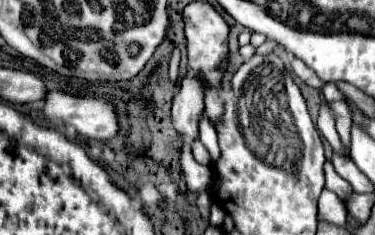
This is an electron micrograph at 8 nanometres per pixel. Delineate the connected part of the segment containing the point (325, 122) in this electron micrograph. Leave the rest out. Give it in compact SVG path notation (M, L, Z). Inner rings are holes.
M328 101L320 103L318 131L320 131L320 135L332 145L334 151L340 151L342 155L346 155L346 153L344 153L344 147L340 145L340 137L338 137L338 133L336 133L336 129L334 129L334 113L332 113L332 107L330 107Z

